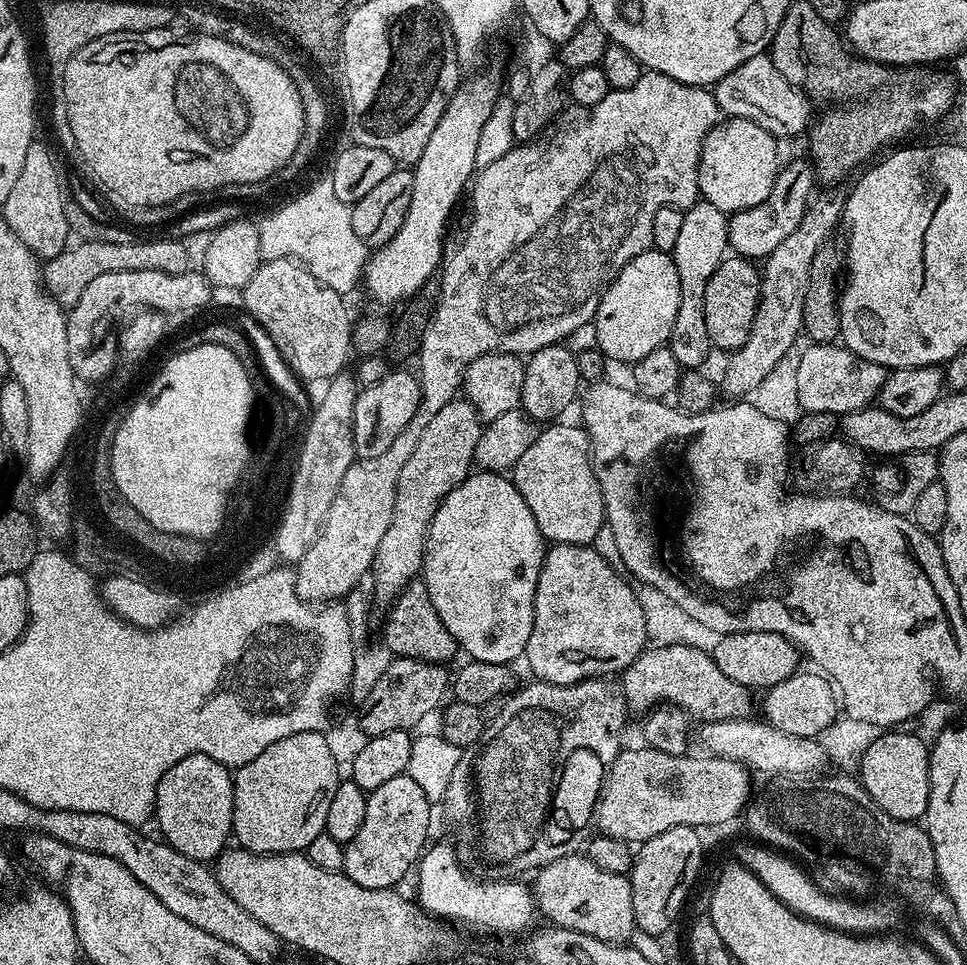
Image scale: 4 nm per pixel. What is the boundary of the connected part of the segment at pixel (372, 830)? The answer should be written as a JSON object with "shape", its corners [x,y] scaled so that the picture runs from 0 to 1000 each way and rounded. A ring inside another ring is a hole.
{"shape":[[[421,802],[403,806],[403,810],[381,822],[378,849],[374,851],[370,865],[356,876],[356,907],[370,914],[370,918],[378,918],[383,922],[408,921],[410,915],[425,899],[427,903],[431,898],[444,874],[447,837],[448,830],[443,829],[441,823],[436,823],[432,810],[428,810],[428,806]]]}

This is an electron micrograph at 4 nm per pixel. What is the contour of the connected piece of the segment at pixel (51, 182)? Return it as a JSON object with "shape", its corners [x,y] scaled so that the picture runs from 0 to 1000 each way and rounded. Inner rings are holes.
{"shape":[[[35,147],[31,155],[27,155],[27,168],[23,168],[23,176],[14,194],[2,212],[2,226],[19,242],[23,255],[33,260],[34,265],[42,270],[54,269],[61,261],[71,256],[72,237],[66,212],[68,200],[62,188],[62,178],[58,175],[58,166],[50,159],[50,153],[41,147]]]}

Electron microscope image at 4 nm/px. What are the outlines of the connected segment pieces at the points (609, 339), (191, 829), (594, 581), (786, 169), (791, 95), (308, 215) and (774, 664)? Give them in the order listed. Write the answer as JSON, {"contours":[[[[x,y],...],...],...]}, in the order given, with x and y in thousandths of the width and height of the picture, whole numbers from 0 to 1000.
{"contours":[[[[671,259],[660,263],[625,299],[620,316],[616,319],[614,341],[615,360],[630,374],[642,373],[646,379],[659,377],[672,363],[688,360],[697,342],[697,330],[701,330],[703,293],[701,280],[694,264]]],[[[196,781],[188,790],[180,790],[161,816],[159,854],[165,857],[164,865],[170,874],[198,891],[222,892],[240,866],[241,807],[233,792],[221,790],[213,781]]],[[[571,564],[564,571],[552,620],[552,649],[542,675],[546,692],[554,699],[551,702],[555,706],[598,709],[602,705],[629,703],[634,699],[632,696],[644,697],[659,684],[671,664],[659,610],[653,609],[648,603],[642,594],[629,585],[623,574],[616,572],[615,567],[607,564]]],[[[835,165],[819,166],[816,170],[814,167],[804,178],[802,188],[796,197],[796,205],[792,205],[792,209],[753,224],[754,258],[760,264],[779,272],[793,267],[808,251],[817,242],[821,242],[821,238],[825,238],[825,232],[834,222],[845,191],[843,177]]],[[[794,56],[776,60],[767,64],[763,73],[751,77],[751,81],[738,88],[738,98],[740,109],[750,121],[780,126],[804,143],[827,140],[830,142],[842,124],[841,109],[835,98],[813,85],[809,77],[805,77],[805,68],[800,68],[798,59]]],[[[335,184],[328,189],[324,195],[315,197],[311,203],[303,205],[299,211],[285,216],[273,229],[267,232],[267,255],[273,269],[308,269],[319,281],[329,288],[341,301],[353,305],[361,305],[373,293],[376,285],[376,277],[381,274],[383,258],[380,253],[366,242],[366,230],[364,229],[364,218],[362,212],[354,209],[350,201],[345,201],[345,193],[342,185]]],[[[750,655],[734,678],[751,703],[775,715],[793,715],[805,711],[805,707],[813,707],[813,703],[825,695],[829,685],[827,673],[809,657],[799,655]]]]}

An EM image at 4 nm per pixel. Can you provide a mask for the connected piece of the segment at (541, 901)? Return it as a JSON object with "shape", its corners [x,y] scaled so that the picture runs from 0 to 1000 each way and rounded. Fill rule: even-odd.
{"shape":[[[595,885],[577,889],[553,905],[554,916],[549,917],[554,940],[568,959],[598,964],[610,972],[645,976],[659,965],[655,942],[655,927],[649,908],[618,902],[607,886]]]}

